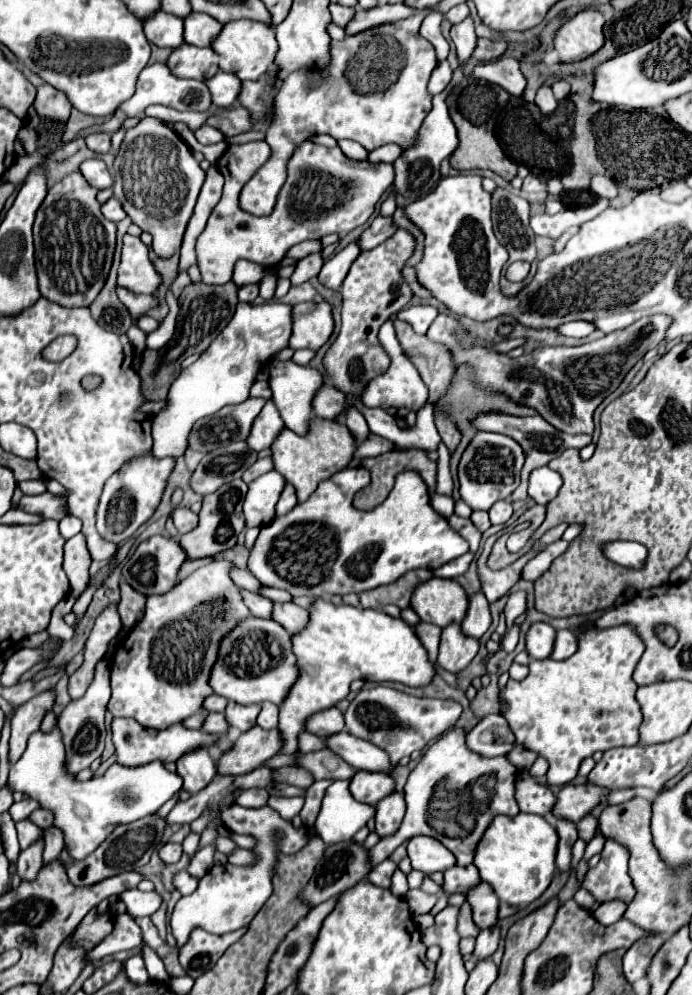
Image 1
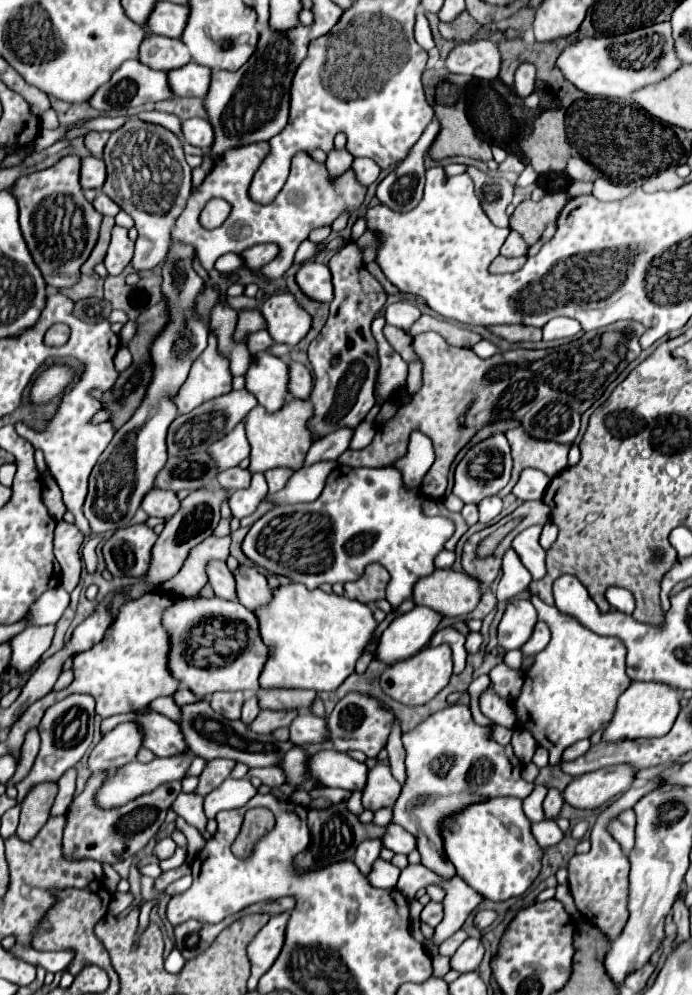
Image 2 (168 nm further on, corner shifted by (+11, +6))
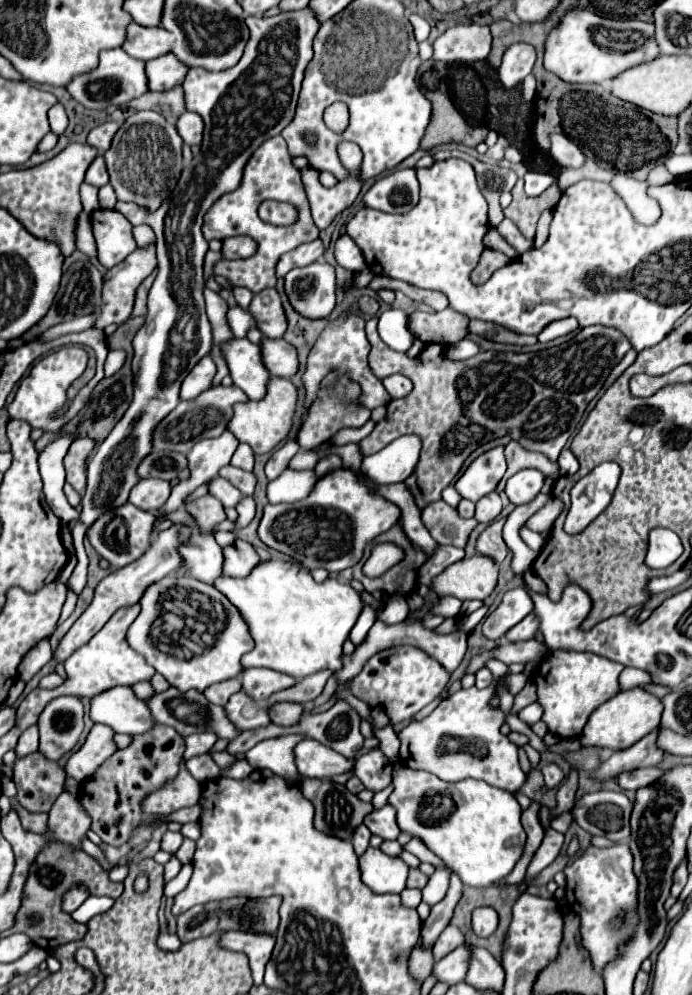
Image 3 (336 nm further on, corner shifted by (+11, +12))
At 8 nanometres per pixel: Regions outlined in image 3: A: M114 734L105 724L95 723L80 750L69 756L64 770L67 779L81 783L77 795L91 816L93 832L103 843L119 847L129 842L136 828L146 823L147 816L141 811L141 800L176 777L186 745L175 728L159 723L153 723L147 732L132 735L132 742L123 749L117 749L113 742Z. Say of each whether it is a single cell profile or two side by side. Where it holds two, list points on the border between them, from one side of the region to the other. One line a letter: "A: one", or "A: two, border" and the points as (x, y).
A: two, border (117, 749), (90, 776), (80, 782)

